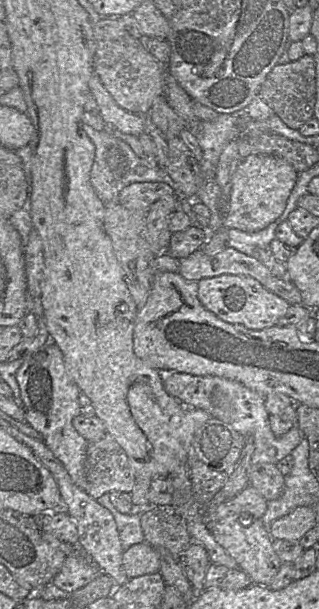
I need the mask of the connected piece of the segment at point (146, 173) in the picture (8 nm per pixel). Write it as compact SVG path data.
M83 124L82 129L95 145L95 157L90 180L97 196L104 202L117 202L120 191L136 182L165 182L174 187L174 182L166 169L161 168L154 157L141 158L135 154L129 144L106 131L97 131Z

